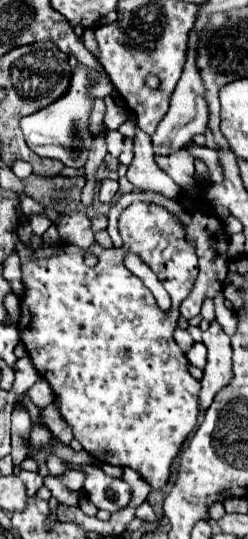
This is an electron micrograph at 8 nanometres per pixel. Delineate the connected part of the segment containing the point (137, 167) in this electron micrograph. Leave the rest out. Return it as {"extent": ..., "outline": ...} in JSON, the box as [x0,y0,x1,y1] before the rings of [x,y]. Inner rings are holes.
{"extent":[127,129,181,199],"outline":[[[137,129],[137,135],[133,139],[135,145],[135,159],[129,165],[127,179],[143,191],[155,191],[163,197],[177,199],[181,195],[181,187],[155,163],[155,151],[151,145],[151,137],[145,135],[141,129]]]}

